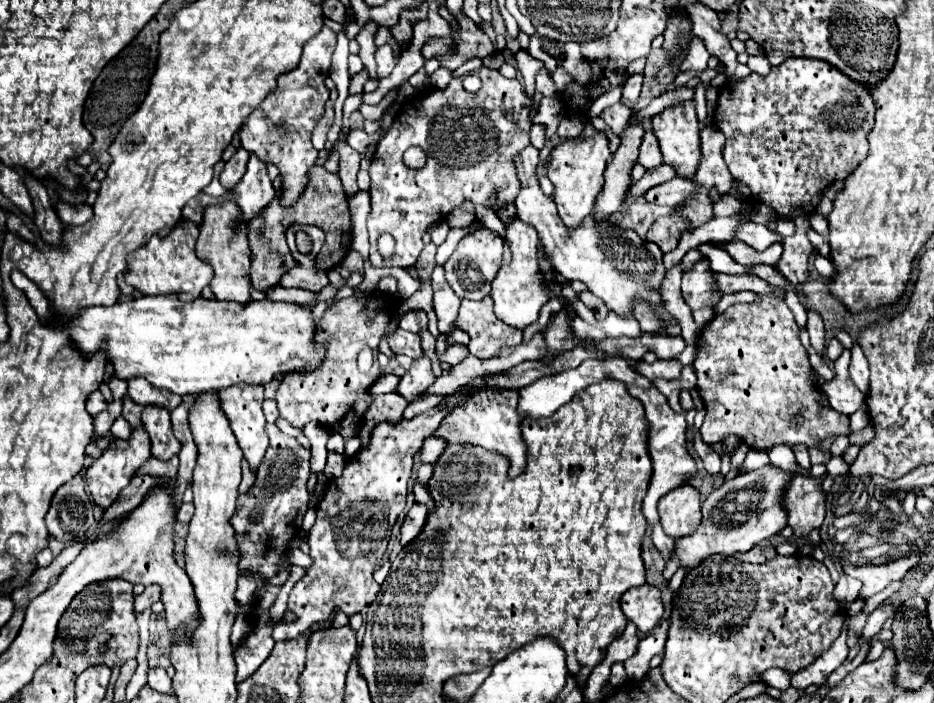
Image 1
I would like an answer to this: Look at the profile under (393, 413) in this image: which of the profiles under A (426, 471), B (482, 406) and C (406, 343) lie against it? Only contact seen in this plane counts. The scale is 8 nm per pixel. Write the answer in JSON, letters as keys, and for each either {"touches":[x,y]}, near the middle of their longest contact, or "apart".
{"A":"apart","B":"apart","C":"apart"}

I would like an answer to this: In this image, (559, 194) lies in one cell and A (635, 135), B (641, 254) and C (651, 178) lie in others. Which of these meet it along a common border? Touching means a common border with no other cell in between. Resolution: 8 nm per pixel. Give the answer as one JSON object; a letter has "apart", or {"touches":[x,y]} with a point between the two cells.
{"A":{"touches":[603,183]},"B":{"touches":[562,219]},"C":"apart"}

